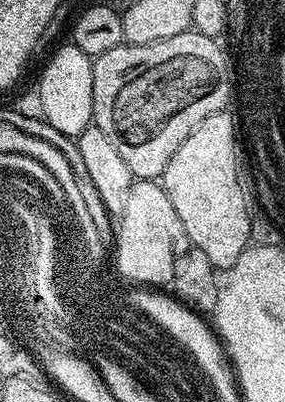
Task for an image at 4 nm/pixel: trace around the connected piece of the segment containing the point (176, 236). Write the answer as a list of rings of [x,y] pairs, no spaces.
[[[134,179],[131,194],[127,194],[127,206],[119,213],[119,223],[115,228],[115,272],[118,277],[130,280],[133,284],[165,284],[168,285],[173,278],[175,261],[185,251],[187,241],[183,222],[179,222],[179,214],[175,214],[175,206],[171,206],[171,198],[167,198],[164,183],[157,180]]]

